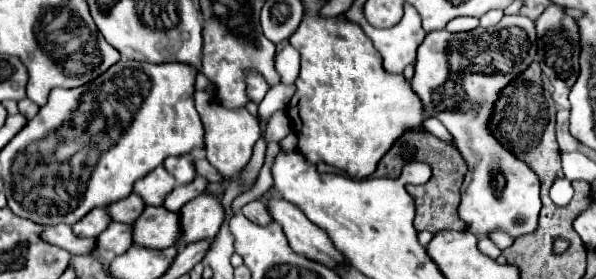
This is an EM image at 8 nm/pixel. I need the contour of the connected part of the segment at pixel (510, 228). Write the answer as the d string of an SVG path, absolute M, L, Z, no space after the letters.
M503 16L503 20L493 28L475 28L457 34L451 34L447 30L429 32L417 50L415 76L411 80L411 88L423 102L427 114L439 118L439 122L451 132L459 152L467 160L469 172L461 186L461 204L457 212L459 218L465 222L465 228L475 236L489 236L501 230L507 232L511 238L519 238L531 234L539 222L541 198L539 198L537 174L533 174L527 168L527 164L517 160L507 148L499 146L499 142L495 142L495 138L487 130L487 120L491 116L491 108L493 102L497 100L499 90L533 62L535 50L537 50L535 24L525 16Z

